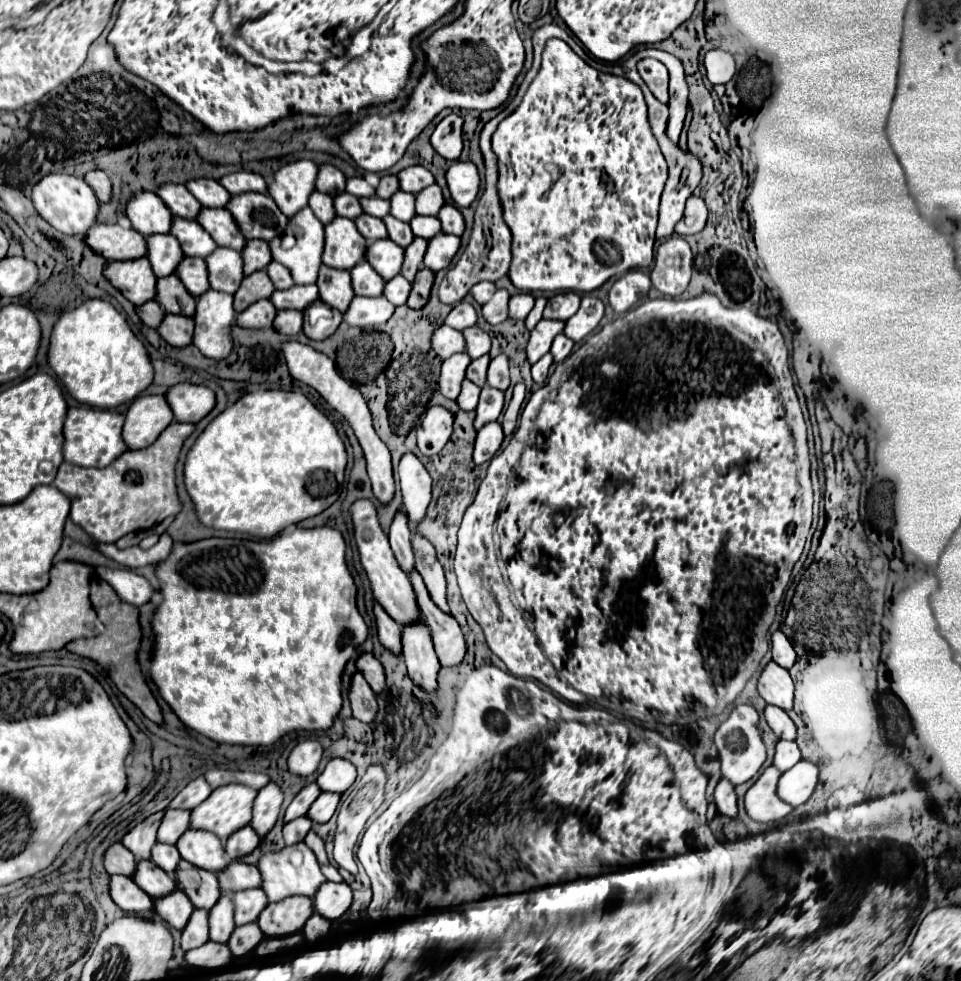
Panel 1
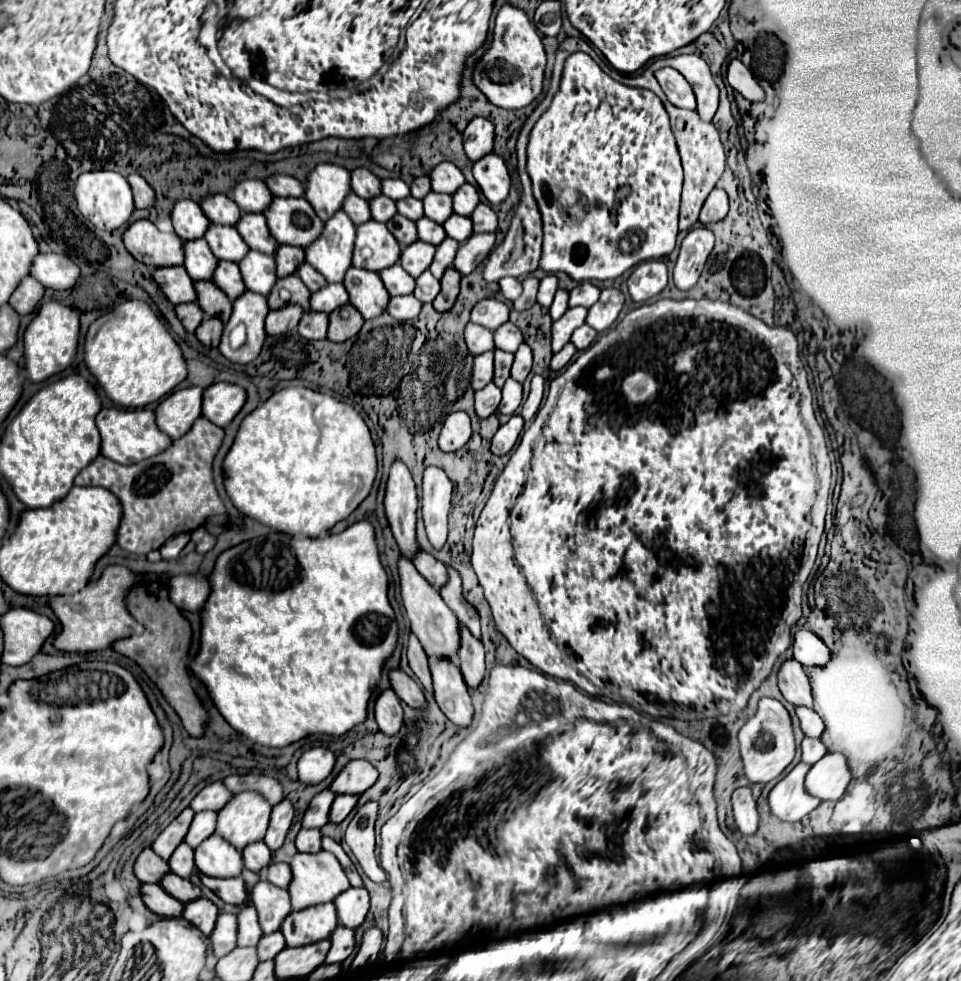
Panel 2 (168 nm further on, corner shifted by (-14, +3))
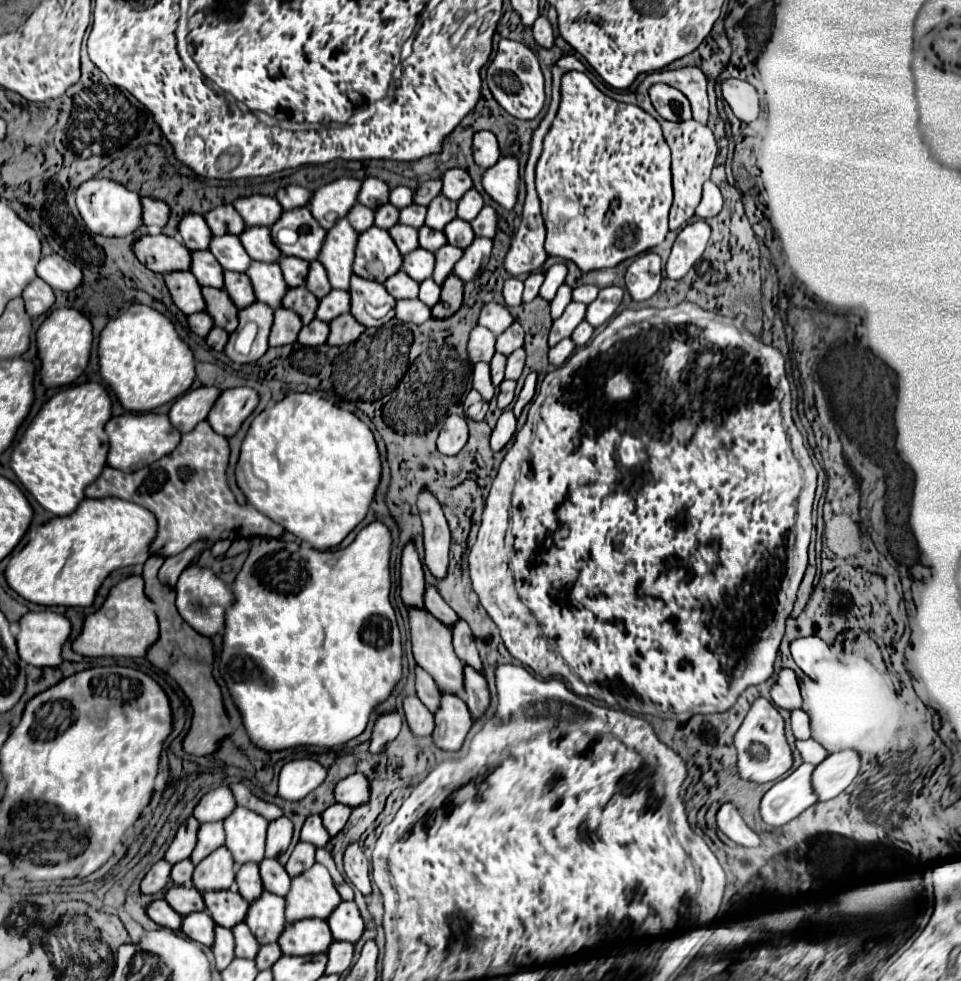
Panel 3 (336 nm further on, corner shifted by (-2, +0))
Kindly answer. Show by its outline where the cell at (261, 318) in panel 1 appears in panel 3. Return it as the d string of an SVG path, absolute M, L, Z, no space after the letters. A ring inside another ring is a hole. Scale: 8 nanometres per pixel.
M274 309L274 325L270 329L270 347L294 343L302 329L300 317L290 309Z

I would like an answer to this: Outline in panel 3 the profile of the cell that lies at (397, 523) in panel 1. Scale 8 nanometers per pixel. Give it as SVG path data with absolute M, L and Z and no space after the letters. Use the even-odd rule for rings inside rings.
M426 585L426 609L448 627L458 621L458 615L446 605L446 601L442 601L436 585Z

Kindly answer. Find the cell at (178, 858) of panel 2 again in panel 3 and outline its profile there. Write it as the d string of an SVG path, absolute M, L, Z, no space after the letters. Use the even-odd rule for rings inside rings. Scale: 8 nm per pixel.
M190 859L178 861L178 863L174 863L174 867L170 871L170 879L174 881L174 885L190 885L192 869L194 869L194 865Z

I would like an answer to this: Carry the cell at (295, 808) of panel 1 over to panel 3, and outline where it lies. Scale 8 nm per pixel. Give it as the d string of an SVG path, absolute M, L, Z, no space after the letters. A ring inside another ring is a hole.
M310 815L310 817L304 821L302 831L300 831L300 839L306 841L306 843L312 843L312 845L316 845L316 847L324 847L324 845L328 843L330 835L328 835L328 831L326 831L324 825L322 825L320 815Z

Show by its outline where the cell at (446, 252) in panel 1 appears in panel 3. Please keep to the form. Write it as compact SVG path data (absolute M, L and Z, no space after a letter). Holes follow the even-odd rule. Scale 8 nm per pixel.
M476 237L466 249L462 259L454 265L454 275L460 277L462 281L472 281L480 275L480 269L486 265L488 257L492 251L492 239L486 237Z

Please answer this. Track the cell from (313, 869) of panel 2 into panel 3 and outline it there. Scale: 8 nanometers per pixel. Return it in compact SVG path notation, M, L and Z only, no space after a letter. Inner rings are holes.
M314 863L308 871L292 877L290 893L286 895L286 923L306 917L328 919L340 901L342 897L338 895L328 869Z

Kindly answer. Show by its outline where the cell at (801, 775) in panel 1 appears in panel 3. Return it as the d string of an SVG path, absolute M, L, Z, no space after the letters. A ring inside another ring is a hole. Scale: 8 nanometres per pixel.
M838 751L828 755L812 773L812 785L818 799L828 801L840 795L858 775L858 767L860 761L856 751Z

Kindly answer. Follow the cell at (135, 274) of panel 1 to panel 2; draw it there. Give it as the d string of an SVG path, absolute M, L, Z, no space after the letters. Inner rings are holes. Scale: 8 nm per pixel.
M184 266L174 268L156 268L154 280L162 288L162 292L168 296L172 304L182 302L196 302L196 290L192 278L186 274Z

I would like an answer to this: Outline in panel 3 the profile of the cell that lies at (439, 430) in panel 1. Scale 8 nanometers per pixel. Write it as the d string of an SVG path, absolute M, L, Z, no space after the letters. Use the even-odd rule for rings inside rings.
M450 415L438 435L436 447L442 455L456 455L466 445L466 441L468 441L466 419L458 415Z

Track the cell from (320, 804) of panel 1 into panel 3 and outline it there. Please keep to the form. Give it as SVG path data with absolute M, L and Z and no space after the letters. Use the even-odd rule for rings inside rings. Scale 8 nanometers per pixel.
M334 803L332 807L328 807L324 813L322 813L322 821L324 821L324 827L326 827L326 831L334 837L344 825L346 825L346 821L348 821L348 817L350 817L350 807L346 807L346 805L342 805L342 803Z

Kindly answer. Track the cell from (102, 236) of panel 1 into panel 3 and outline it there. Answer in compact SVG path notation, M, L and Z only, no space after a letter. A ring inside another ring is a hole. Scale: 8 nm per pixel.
M142 235L132 243L132 251L154 273L164 275L190 269L190 251L168 235Z

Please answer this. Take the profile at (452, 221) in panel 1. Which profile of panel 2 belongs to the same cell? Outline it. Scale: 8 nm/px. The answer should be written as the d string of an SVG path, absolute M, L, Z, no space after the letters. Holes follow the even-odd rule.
M478 204L478 210L470 216L474 222L474 232L496 232L498 216L488 204Z

